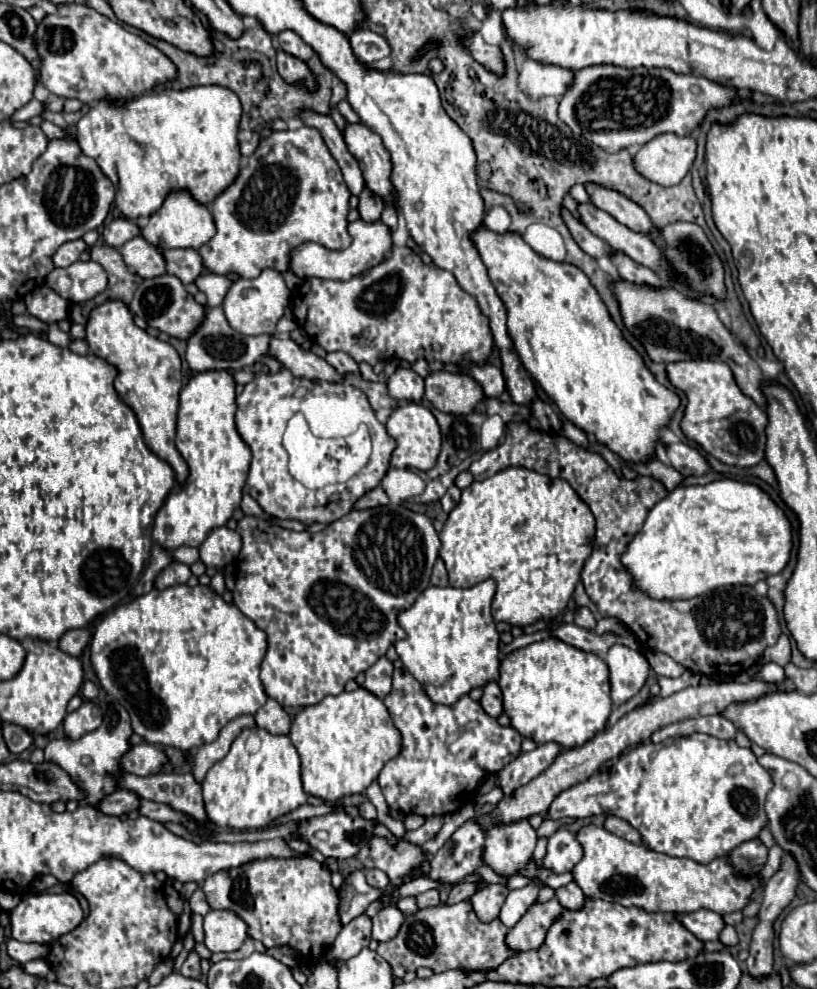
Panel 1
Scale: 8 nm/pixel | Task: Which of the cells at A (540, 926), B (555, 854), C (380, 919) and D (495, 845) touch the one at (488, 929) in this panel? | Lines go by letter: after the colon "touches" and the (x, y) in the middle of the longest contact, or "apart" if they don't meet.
A: touches (509, 945)
B: apart
C: touches (396, 933)
D: apart

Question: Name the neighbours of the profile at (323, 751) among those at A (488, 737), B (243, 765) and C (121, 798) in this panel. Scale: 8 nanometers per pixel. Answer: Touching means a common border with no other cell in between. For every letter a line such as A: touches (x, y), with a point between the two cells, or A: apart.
A: touches (399, 733)
B: touches (299, 763)
C: apart

